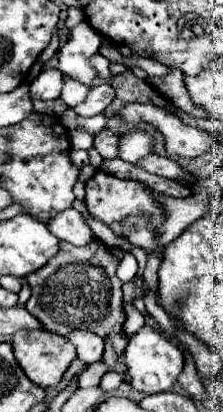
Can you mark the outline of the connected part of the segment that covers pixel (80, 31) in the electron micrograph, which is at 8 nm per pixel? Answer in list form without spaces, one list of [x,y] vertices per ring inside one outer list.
[[[89,22],[75,24],[71,28],[69,42],[61,46],[59,70],[89,86],[91,80],[97,76],[97,72],[89,66],[89,58],[99,50],[99,46],[101,36],[91,28]]]

